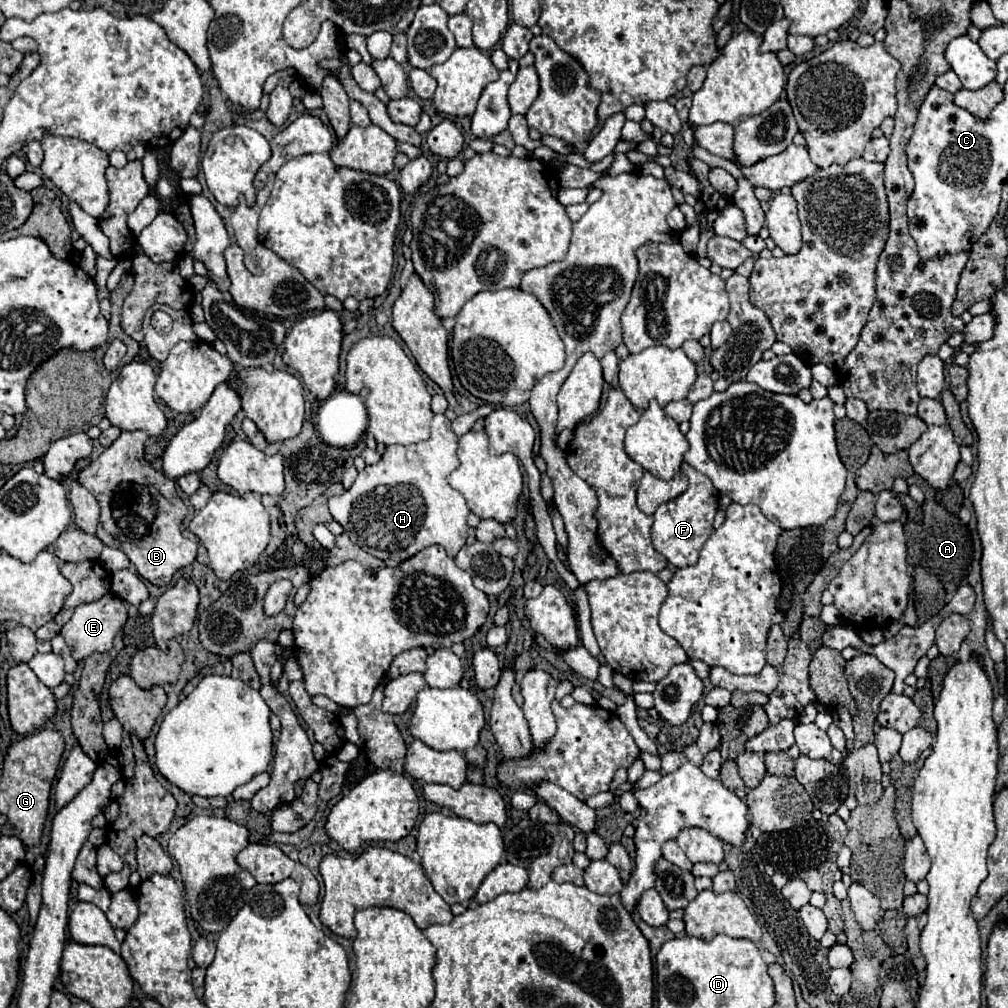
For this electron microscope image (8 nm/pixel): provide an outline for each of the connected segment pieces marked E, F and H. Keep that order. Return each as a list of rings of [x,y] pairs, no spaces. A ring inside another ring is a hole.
[[[107,593],[99,601],[93,601],[93,603],[87,603],[87,605],[79,605],[73,611],[73,617],[61,627],[61,635],[63,635],[65,643],[69,645],[69,649],[73,653],[73,659],[83,661],[91,653],[97,653],[97,651],[101,653],[101,651],[113,649],[113,639],[123,629],[125,621],[127,621],[125,601],[121,601],[121,597],[117,597],[115,593]]]
[[[689,463],[681,465],[681,471],[689,479],[689,487],[683,495],[675,497],[673,501],[667,501],[657,507],[655,511],[655,523],[651,527],[651,537],[653,537],[653,547],[675,567],[691,567],[699,559],[699,551],[703,549],[705,541],[713,533],[713,517],[719,509],[719,491],[713,487],[713,483],[693,469]]]
[[[437,413],[431,421],[431,437],[427,441],[409,447],[389,445],[379,463],[367,465],[363,471],[359,471],[359,477],[351,489],[347,489],[343,495],[329,499],[329,511],[355,545],[383,561],[391,559],[401,563],[429,545],[441,545],[449,557],[455,557],[459,549],[465,545],[469,529],[469,507],[463,495],[447,483],[449,473],[455,471],[457,465],[457,435],[451,429],[451,421],[443,413]]]

